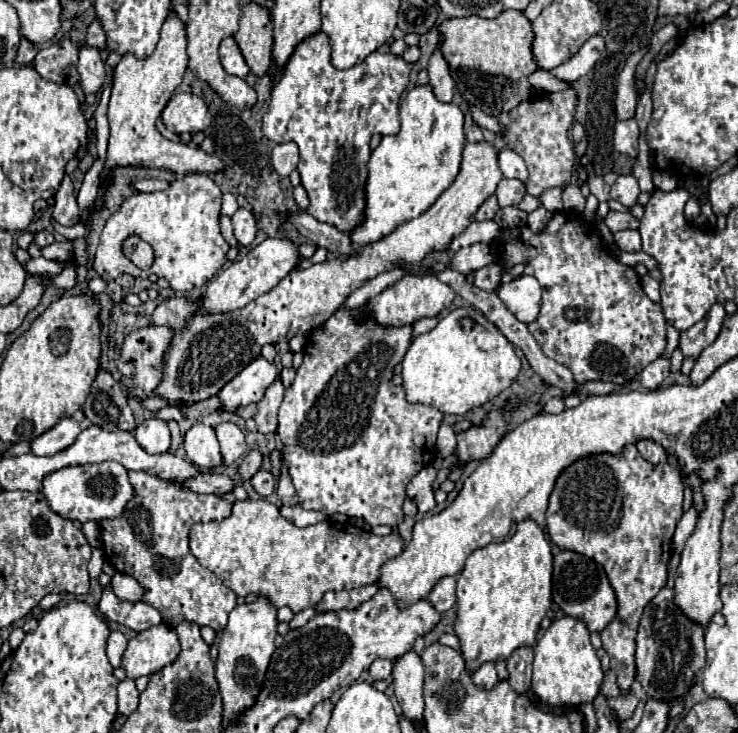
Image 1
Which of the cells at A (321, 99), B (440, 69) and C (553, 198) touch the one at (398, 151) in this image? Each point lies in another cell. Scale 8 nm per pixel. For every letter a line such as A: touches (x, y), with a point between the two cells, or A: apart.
A: touches (365, 194)
B: touches (435, 95)
C: apart

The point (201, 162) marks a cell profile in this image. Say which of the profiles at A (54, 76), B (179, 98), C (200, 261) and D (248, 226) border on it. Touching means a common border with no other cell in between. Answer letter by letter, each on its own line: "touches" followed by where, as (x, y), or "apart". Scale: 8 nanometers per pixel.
A: apart
B: touches (166, 103)
C: touches (192, 172)
D: apart

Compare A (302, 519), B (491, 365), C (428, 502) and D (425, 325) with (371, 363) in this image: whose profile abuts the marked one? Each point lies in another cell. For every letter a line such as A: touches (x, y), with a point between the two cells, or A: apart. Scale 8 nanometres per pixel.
A: touches (314, 510)
B: touches (419, 402)
C: touches (412, 477)
D: touches (411, 332)

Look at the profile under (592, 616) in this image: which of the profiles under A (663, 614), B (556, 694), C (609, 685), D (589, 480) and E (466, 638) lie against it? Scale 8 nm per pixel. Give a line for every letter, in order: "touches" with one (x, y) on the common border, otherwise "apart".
A: apart
B: touches (582, 621)
C: apart
D: touches (607, 579)
E: touches (552, 578)

